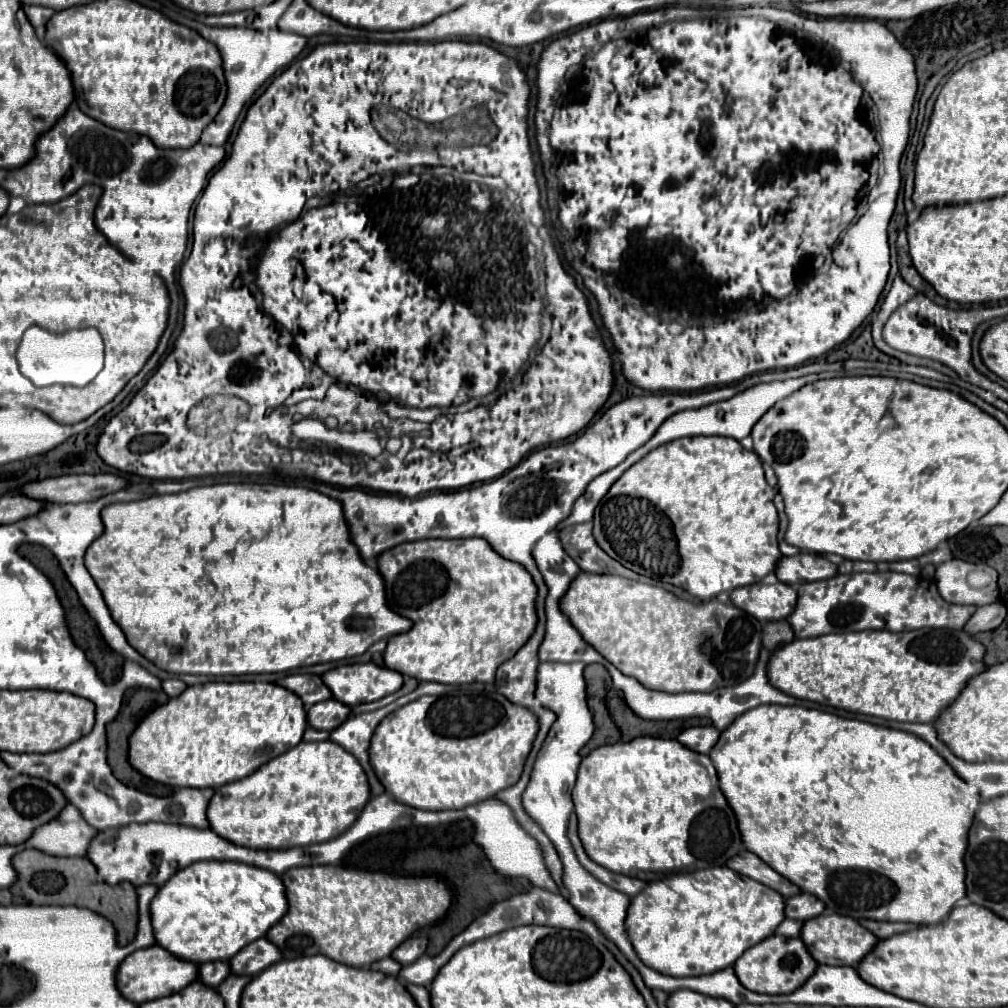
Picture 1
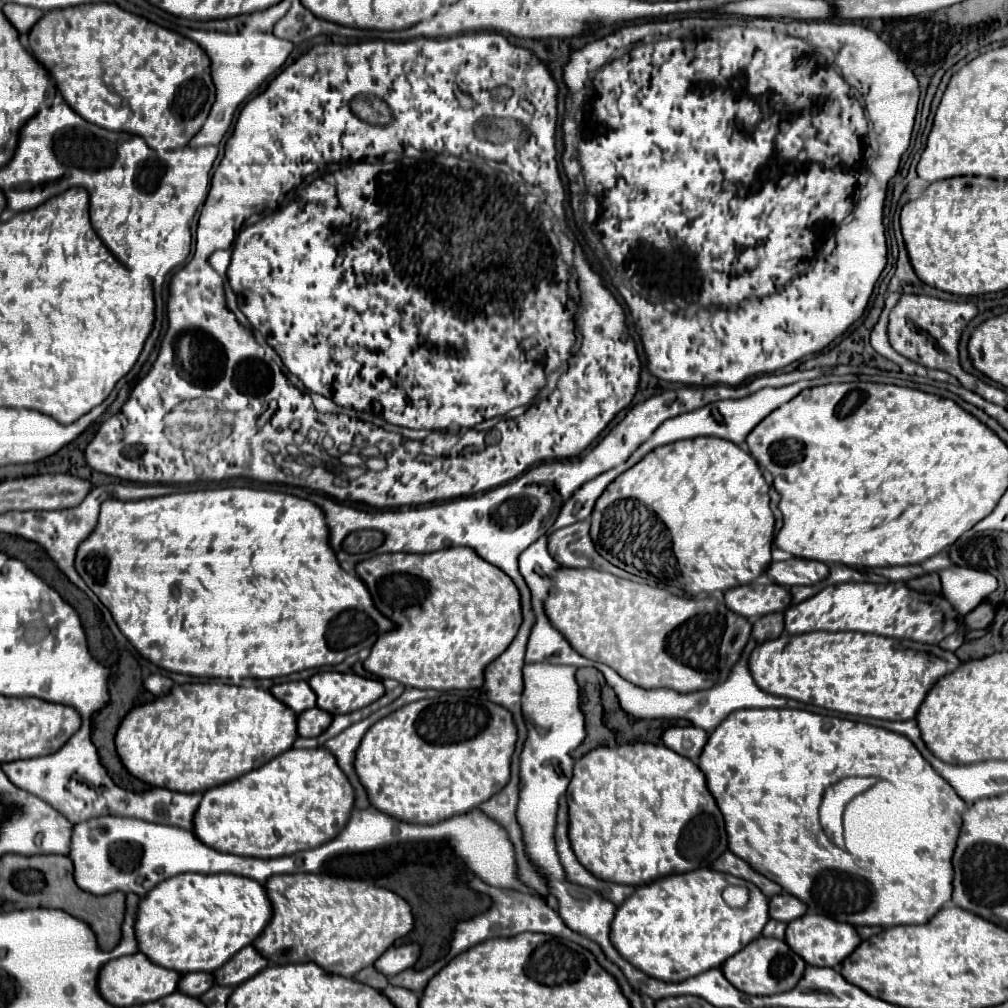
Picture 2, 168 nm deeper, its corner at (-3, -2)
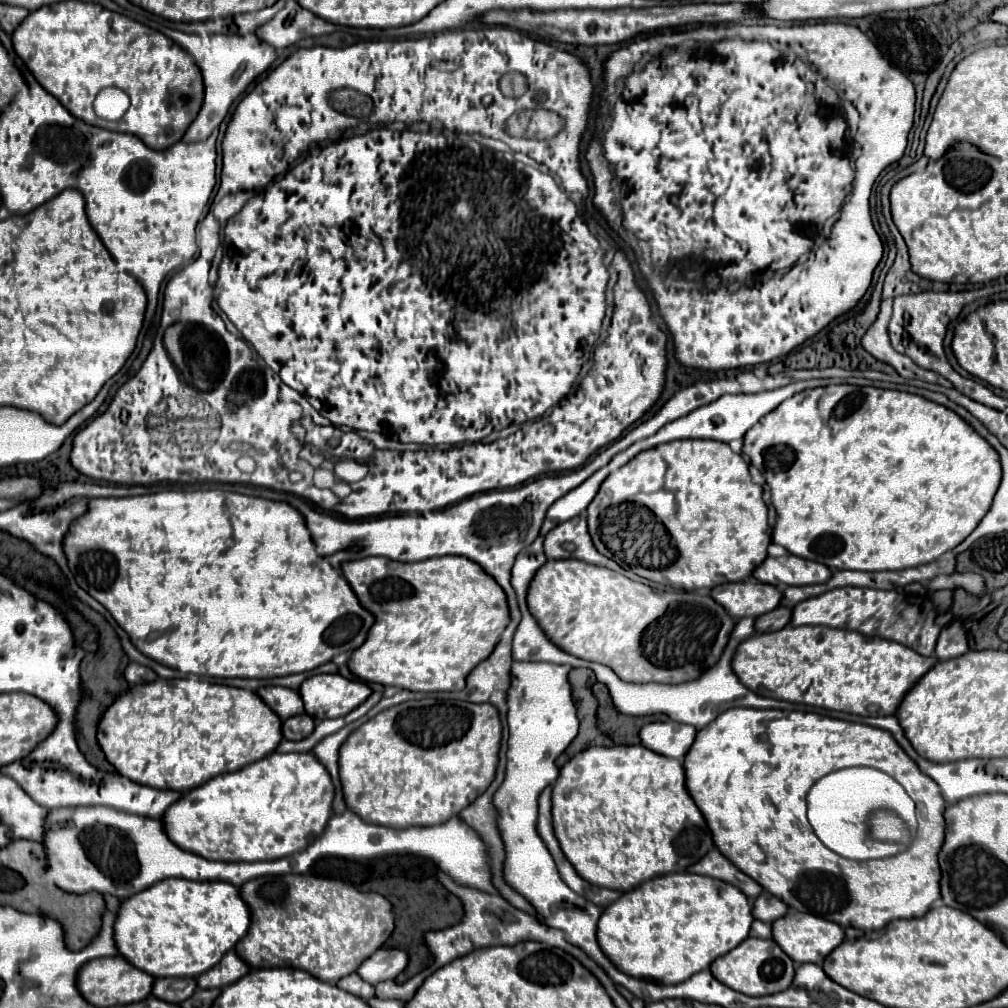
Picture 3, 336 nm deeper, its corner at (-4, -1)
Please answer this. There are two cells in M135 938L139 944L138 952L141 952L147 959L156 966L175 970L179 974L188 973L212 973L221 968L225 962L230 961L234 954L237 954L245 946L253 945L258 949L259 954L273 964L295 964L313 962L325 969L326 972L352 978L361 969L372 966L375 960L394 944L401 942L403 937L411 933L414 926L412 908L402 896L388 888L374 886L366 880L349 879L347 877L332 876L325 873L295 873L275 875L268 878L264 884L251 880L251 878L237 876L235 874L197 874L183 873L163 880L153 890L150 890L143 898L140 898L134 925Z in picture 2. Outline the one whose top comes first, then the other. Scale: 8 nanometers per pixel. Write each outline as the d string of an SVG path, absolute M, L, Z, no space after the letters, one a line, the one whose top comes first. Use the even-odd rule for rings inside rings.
M183 873L140 898L135 918L138 952L179 974L212 973L263 933L272 908L264 884L235 874Z
M295 873L268 878L264 887L271 903L271 921L252 945L269 963L313 962L326 972L352 978L359 970L372 966L391 945L401 942L413 930L414 918L409 903L388 888L374 886L366 880L325 873Z

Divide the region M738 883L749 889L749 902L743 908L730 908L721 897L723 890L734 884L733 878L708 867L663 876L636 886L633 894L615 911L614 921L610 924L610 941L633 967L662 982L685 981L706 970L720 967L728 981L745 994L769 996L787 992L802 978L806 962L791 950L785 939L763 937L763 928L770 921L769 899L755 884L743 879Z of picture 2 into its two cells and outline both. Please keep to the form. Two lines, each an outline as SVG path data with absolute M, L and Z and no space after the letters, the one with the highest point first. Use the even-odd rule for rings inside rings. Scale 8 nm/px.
M708 867L663 876L636 886L633 894L615 911L614 921L610 924L610 941L633 967L662 982L681 982L706 970L718 968L749 942L760 938L763 928L770 921L769 899L764 897L759 887L743 879L738 880L738 883L749 889L749 902L743 908L730 908L721 897L723 890L734 884L733 878Z
M763 935L749 942L739 953L727 958L720 966L723 975L737 990L753 996L769 996L793 989L802 978L805 968L806 962L791 950L785 939L779 940Z

